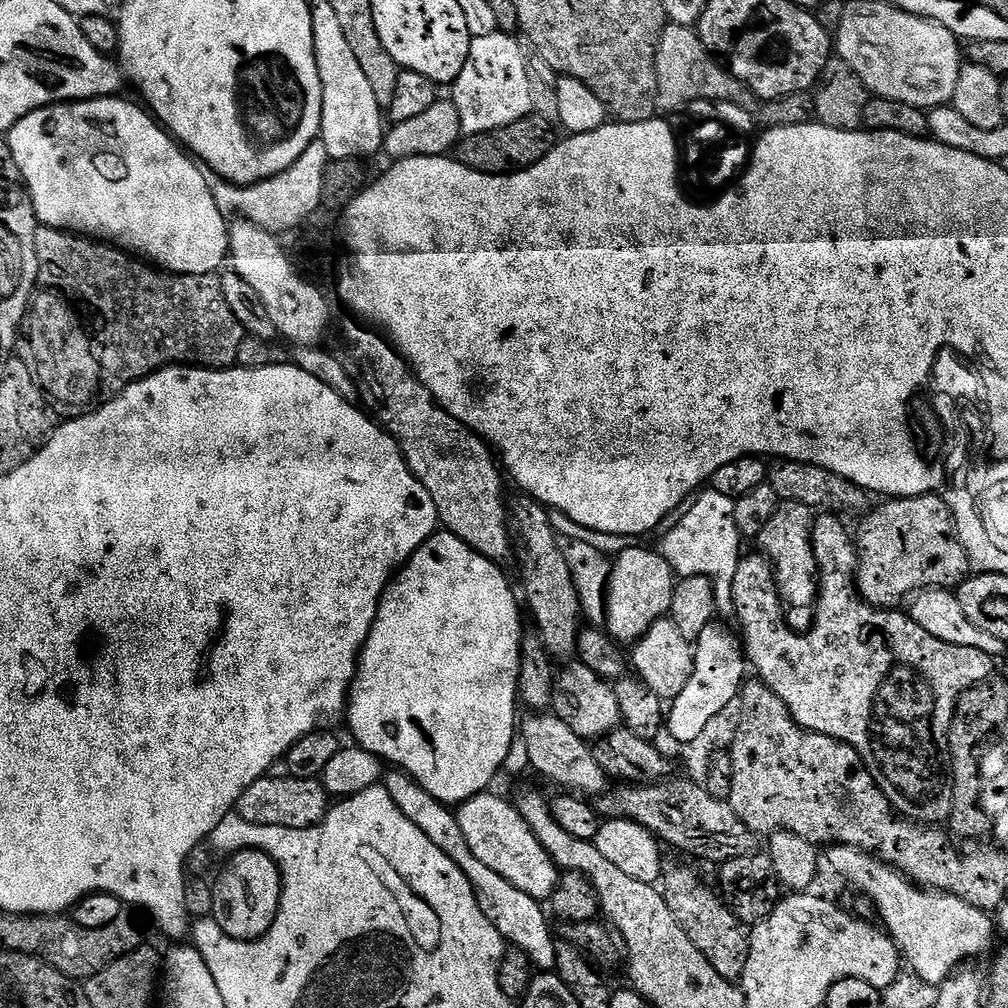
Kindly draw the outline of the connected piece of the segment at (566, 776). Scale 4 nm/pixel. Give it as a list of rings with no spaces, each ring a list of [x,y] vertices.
[[[528,714],[521,721],[520,735],[526,744],[526,751],[530,754],[531,771],[561,784],[564,787],[561,789],[571,790],[588,798],[599,797],[605,791],[606,777],[602,766],[598,766],[594,758],[589,741],[574,734],[574,730],[570,730],[570,726],[562,722],[562,718],[554,714]]]

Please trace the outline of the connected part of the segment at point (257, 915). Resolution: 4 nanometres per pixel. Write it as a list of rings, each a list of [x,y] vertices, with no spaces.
[[[251,848],[237,852],[224,868],[224,873],[214,880],[214,910],[211,919],[215,927],[221,928],[235,940],[261,940],[270,930],[278,914],[282,882],[278,867],[265,852]]]

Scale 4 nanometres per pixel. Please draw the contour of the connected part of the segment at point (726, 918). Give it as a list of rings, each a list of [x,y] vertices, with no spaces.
[[[688,868],[669,871],[662,880],[662,891],[670,912],[685,931],[690,942],[724,978],[737,981],[744,975],[749,957],[749,935],[731,907],[713,890],[705,888],[701,880]]]

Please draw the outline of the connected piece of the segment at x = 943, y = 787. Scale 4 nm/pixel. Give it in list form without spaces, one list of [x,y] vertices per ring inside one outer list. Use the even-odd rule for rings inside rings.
[[[820,514],[815,517],[812,526],[812,549],[816,555],[816,570],[818,573],[818,595],[814,605],[816,617],[812,620],[812,629],[799,636],[796,632],[788,629],[788,624],[784,621],[785,609],[782,607],[780,593],[776,591],[776,577],[772,571],[772,566],[768,562],[768,557],[763,554],[756,556],[745,555],[740,561],[738,570],[734,570],[734,610],[735,619],[740,620],[739,631],[742,633],[742,643],[746,653],[746,660],[749,665],[756,667],[755,675],[790,710],[790,714],[806,730],[826,734],[835,740],[846,742],[858,750],[858,754],[864,759],[864,765],[870,770],[870,774],[876,779],[876,785],[886,794],[886,798],[891,802],[893,808],[901,816],[917,823],[929,826],[940,826],[947,821],[950,810],[952,809],[952,759],[950,758],[950,746],[948,745],[948,735],[952,719],[956,713],[956,703],[958,698],[966,690],[978,686],[983,680],[989,679],[993,675],[993,657],[982,654],[982,650],[970,650],[970,646],[954,646],[950,642],[942,642],[934,638],[934,634],[926,634],[918,622],[914,622],[911,615],[900,613],[900,610],[885,610],[876,608],[873,604],[867,604],[860,596],[860,590],[856,586],[856,570],[858,567],[858,553],[856,541],[853,533],[848,533],[848,528],[843,524],[845,521],[836,514]]]

